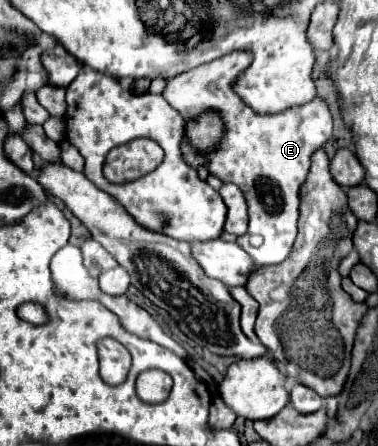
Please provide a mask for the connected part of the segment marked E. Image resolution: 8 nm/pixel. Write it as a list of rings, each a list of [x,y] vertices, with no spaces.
[[[250,50],[230,52],[218,60],[212,60],[210,64],[202,64],[194,70],[188,70],[186,74],[180,74],[178,78],[172,78],[166,86],[166,90],[162,92],[162,96],[174,110],[178,110],[182,114],[184,122],[196,120],[198,114],[202,114],[206,110],[220,114],[220,118],[224,122],[224,136],[220,138],[218,146],[214,146],[214,150],[202,154],[202,150],[192,146],[192,142],[184,134],[182,144],[180,144],[182,158],[186,160],[188,166],[192,166],[196,170],[200,166],[206,166],[210,174],[214,174],[222,182],[232,182],[242,190],[246,204],[248,204],[250,226],[248,226],[248,232],[236,240],[236,244],[254,260],[254,266],[270,266],[270,264],[278,264],[278,262],[286,260],[286,256],[292,250],[292,244],[296,238],[296,220],[298,220],[298,192],[300,192],[302,182],[306,180],[308,170],[310,170],[312,154],[316,150],[320,150],[332,136],[332,116],[330,116],[326,102],[320,96],[316,96],[308,104],[292,106],[278,114],[256,114],[234,92],[234,84],[236,84],[238,76],[246,68],[250,68],[250,64],[252,64]]]

